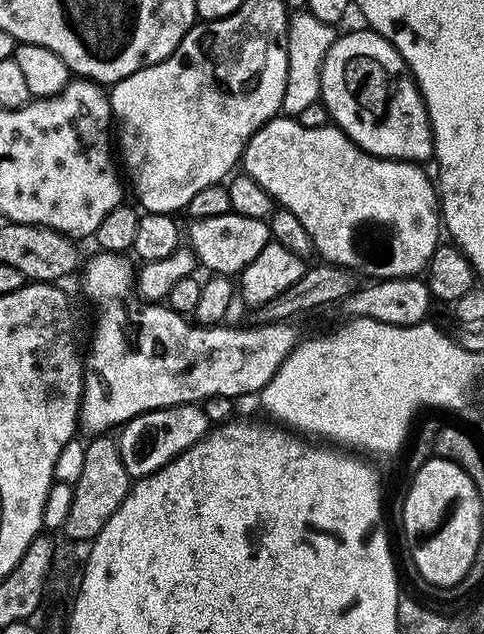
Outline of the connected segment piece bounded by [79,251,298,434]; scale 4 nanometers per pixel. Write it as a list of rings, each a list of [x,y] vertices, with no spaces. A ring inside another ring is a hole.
[[[101,252],[95,253],[96,257],[92,261],[85,263],[82,268],[82,277],[84,276],[84,292],[90,299],[96,303],[96,333],[92,336],[92,346],[87,347],[86,359],[84,362],[84,397],[80,399],[80,422],[79,427],[84,428],[89,434],[108,434],[113,430],[133,420],[138,414],[158,410],[159,408],[169,408],[175,404],[194,404],[210,399],[212,396],[229,396],[239,398],[238,396],[248,396],[259,393],[260,389],[274,378],[278,366],[282,366],[284,359],[290,355],[298,343],[296,336],[295,323],[285,322],[278,324],[258,325],[256,327],[242,326],[242,328],[224,328],[225,326],[201,326],[193,322],[187,315],[176,312],[164,302],[145,302],[138,295],[134,287],[134,264],[127,255],[119,252]]]

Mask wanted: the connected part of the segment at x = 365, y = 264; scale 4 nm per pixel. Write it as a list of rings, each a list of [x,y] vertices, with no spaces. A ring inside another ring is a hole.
[[[277,115],[275,120],[266,122],[258,131],[248,140],[244,147],[242,157],[242,172],[254,180],[262,190],[272,196],[273,201],[279,207],[290,210],[302,226],[306,226],[306,234],[310,234],[312,246],[315,255],[321,261],[336,264],[338,267],[346,267],[356,271],[361,277],[371,278],[373,281],[402,279],[404,277],[419,277],[427,269],[430,258],[434,250],[442,243],[442,217],[440,214],[440,198],[438,195],[437,185],[423,172],[419,163],[410,160],[383,160],[380,156],[372,156],[369,152],[357,146],[345,132],[340,131],[335,126],[327,128],[304,128],[301,126],[299,119],[289,118],[287,115]]]

